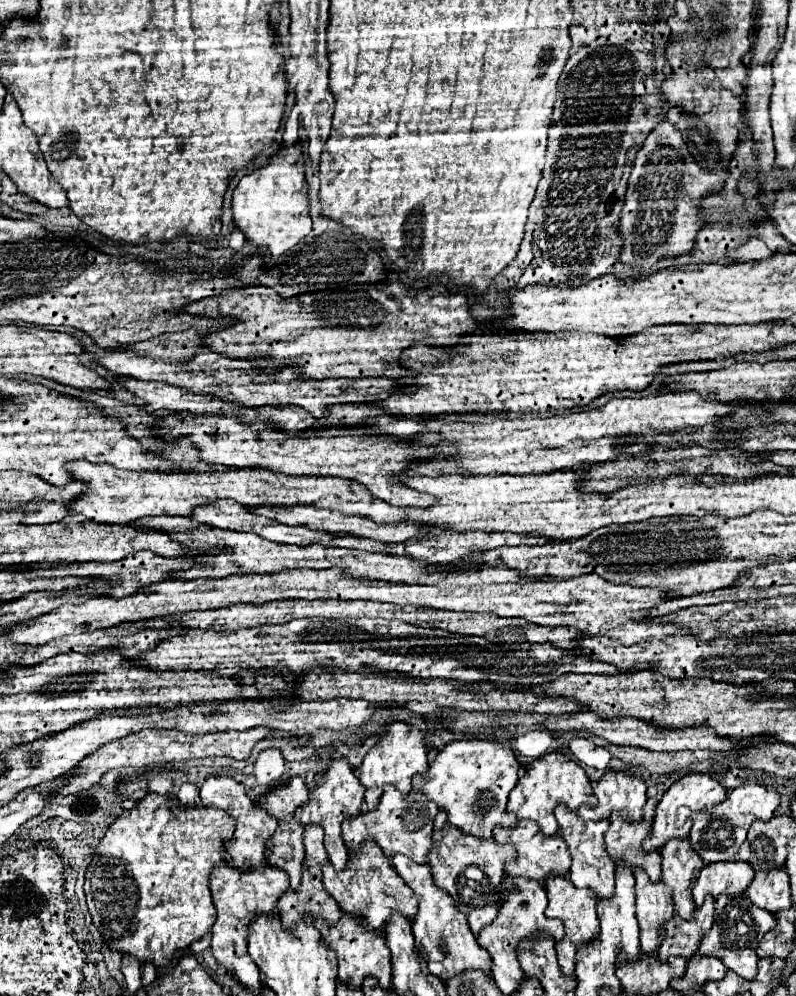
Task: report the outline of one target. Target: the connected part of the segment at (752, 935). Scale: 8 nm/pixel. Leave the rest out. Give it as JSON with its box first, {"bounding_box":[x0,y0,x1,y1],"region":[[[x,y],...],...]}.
{"bounding_box":[699,894,775,980],"region":[[[741,894],[739,898],[721,896],[715,902],[715,926],[707,932],[707,938],[703,938],[699,954],[717,956],[729,970],[747,980],[753,980],[757,976],[757,962],[759,962],[755,948],[759,940],[773,928],[775,928],[775,916],[767,914],[767,910],[759,910],[759,906],[751,906],[745,894]]]}

